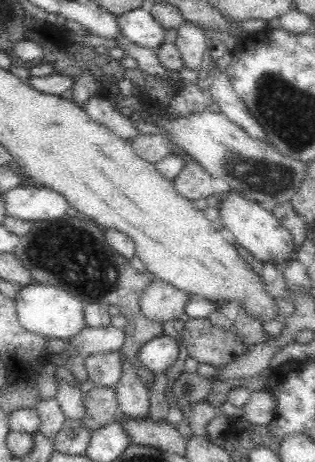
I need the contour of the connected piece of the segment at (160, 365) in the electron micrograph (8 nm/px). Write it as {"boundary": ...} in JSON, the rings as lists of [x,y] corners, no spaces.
{"boundary":[[[162,334],[144,343],[138,353],[140,364],[152,370],[156,375],[167,374],[180,355],[180,347],[176,339]]]}

